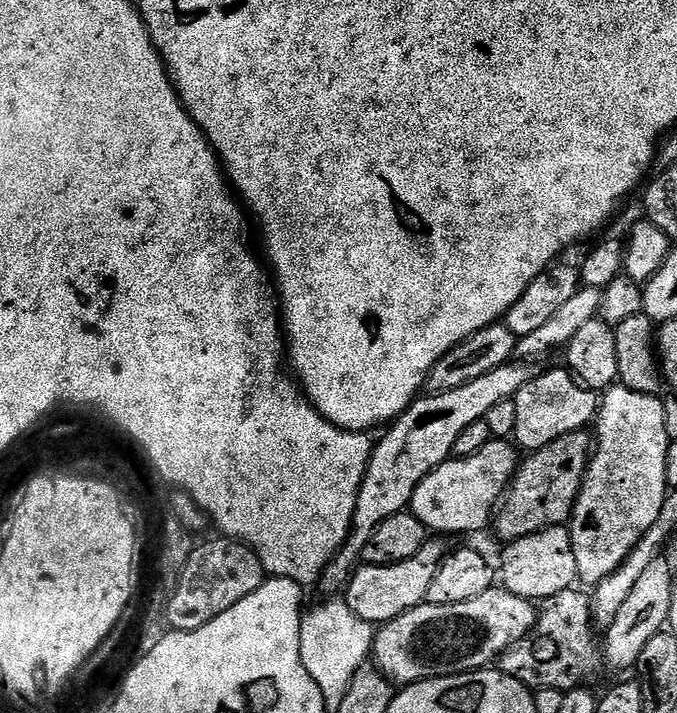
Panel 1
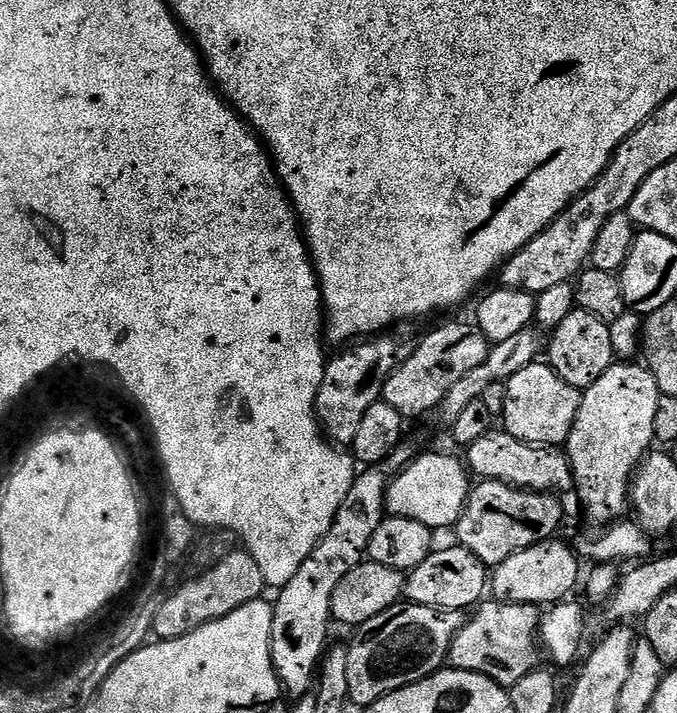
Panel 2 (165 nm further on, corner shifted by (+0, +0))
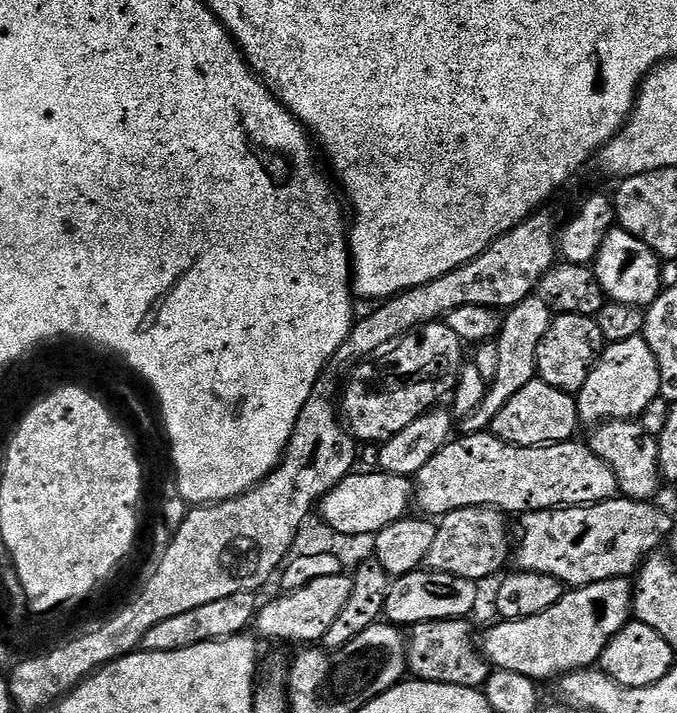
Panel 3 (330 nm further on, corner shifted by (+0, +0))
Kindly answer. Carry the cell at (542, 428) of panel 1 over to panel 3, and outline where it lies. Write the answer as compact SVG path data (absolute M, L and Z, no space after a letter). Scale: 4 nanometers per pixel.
M539 378L531 380L494 418L491 431L500 440L517 444L519 448L543 448L546 444L562 444L573 439L576 428L581 427L573 393L563 392Z

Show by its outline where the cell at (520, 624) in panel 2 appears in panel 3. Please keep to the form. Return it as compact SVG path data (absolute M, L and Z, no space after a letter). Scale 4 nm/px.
M467 619L431 620L430 622L411 625L406 636L408 642L408 672L417 680L438 682L446 686L483 689L485 682L488 680L490 665L483 651L478 647L477 637L476 640L472 637L472 628L468 623Z

